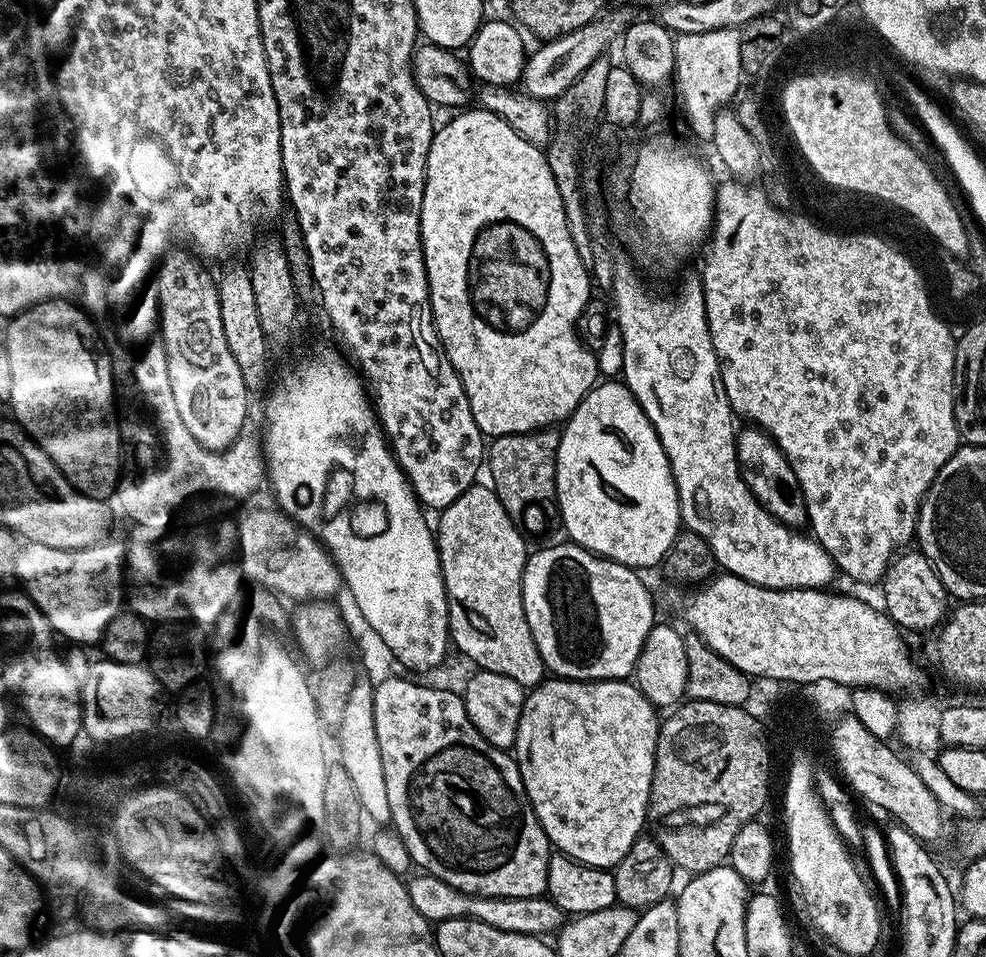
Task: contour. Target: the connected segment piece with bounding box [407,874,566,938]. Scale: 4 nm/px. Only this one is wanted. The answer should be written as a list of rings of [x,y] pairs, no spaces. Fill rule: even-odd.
[[[416,874],[413,880],[407,881],[408,893],[418,912],[430,922],[442,920],[477,920],[486,922],[510,934],[526,934],[527,936],[547,937],[564,927],[566,913],[547,895],[530,898],[502,898],[501,896],[472,896],[469,892],[455,888],[450,882],[444,882],[437,876]]]

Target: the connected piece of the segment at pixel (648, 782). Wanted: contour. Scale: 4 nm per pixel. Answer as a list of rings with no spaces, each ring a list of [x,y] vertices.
[[[548,678],[537,688],[527,693],[524,702],[524,713],[520,719],[520,725],[516,731],[516,743],[514,745],[514,759],[520,767],[520,777],[524,783],[524,789],[528,800],[532,804],[534,814],[542,826],[542,830],[548,836],[549,845],[557,852],[565,852],[570,858],[574,858],[583,864],[589,864],[595,868],[615,869],[621,858],[634,846],[636,840],[641,839],[648,819],[648,799],[652,793],[652,775],[654,774],[654,762],[656,761],[656,736],[660,733],[657,709],[640,693],[635,683],[628,680],[566,680],[563,678]]]

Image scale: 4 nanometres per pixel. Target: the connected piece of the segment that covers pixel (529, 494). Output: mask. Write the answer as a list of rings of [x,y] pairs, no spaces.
[[[555,427],[540,428],[536,432],[519,432],[495,437],[486,448],[486,468],[492,471],[490,486],[498,494],[506,514],[516,523],[525,537],[540,536],[548,528],[548,519],[554,516],[556,500],[556,451],[560,445],[560,432]]]

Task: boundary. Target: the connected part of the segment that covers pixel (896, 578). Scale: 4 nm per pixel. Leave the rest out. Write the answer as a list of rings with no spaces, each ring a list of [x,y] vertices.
[[[910,550],[901,551],[884,571],[882,608],[901,629],[909,633],[910,631],[927,633],[940,627],[950,608],[950,597],[944,589],[944,583],[938,578],[934,566],[925,558],[923,552],[908,551]]]

